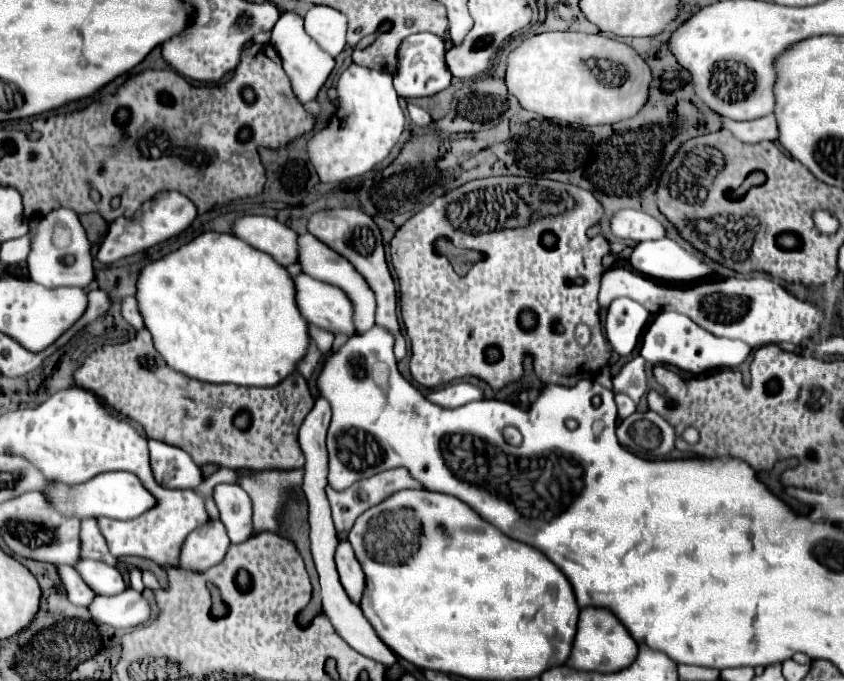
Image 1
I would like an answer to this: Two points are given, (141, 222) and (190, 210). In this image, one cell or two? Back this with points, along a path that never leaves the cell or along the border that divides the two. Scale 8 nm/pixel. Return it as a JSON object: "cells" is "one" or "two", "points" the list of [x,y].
{"cells":"one","points":[[148,220],[170,219]]}

